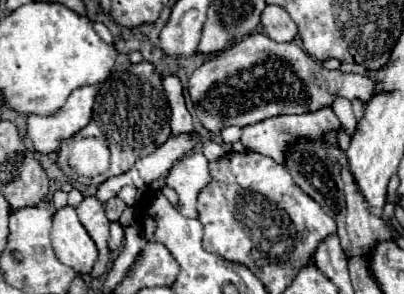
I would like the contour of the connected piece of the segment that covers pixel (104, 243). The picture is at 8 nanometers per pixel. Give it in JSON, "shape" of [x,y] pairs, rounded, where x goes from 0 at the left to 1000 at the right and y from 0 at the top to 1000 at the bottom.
{"shape":[[[213,667],[208,687],[188,707],[193,721],[193,741],[203,755],[203,769],[213,776],[213,789],[223,796],[223,810],[238,823],[238,844],[243,844],[243,891],[233,898],[228,925],[223,925],[223,946],[248,946],[262,912],[267,912],[267,891],[272,891],[272,871],[277,871],[277,850],[267,844],[267,810],[272,810],[272,789],[267,789],[267,741],[257,735],[257,714],[252,714],[252,687],[238,680],[238,667]]]}

